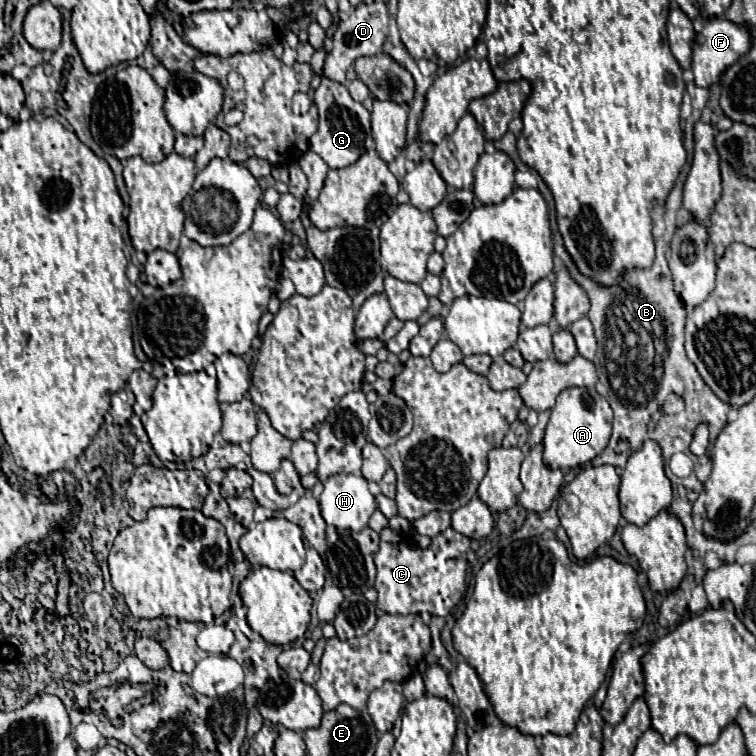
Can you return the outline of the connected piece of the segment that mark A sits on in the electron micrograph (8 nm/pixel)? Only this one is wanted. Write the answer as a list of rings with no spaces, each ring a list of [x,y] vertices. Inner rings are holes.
[[[567,388],[557,396],[557,404],[551,408],[543,438],[543,460],[551,470],[567,470],[589,464],[599,456],[611,438],[613,410],[609,402],[593,388]]]

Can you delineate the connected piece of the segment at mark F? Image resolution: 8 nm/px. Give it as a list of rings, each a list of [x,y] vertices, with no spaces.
[[[711,18],[707,20],[705,28],[697,34],[695,44],[693,44],[693,74],[695,74],[695,84],[697,86],[711,86],[719,82],[721,74],[733,66],[745,52],[751,48],[751,28],[743,24],[733,24],[731,20],[725,18]]]

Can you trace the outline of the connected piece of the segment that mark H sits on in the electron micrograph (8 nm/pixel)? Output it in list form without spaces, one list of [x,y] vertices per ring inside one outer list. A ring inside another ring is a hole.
[[[337,474],[329,478],[319,504],[327,524],[355,532],[367,526],[371,514],[377,508],[375,496],[367,488],[367,480],[353,474]]]

